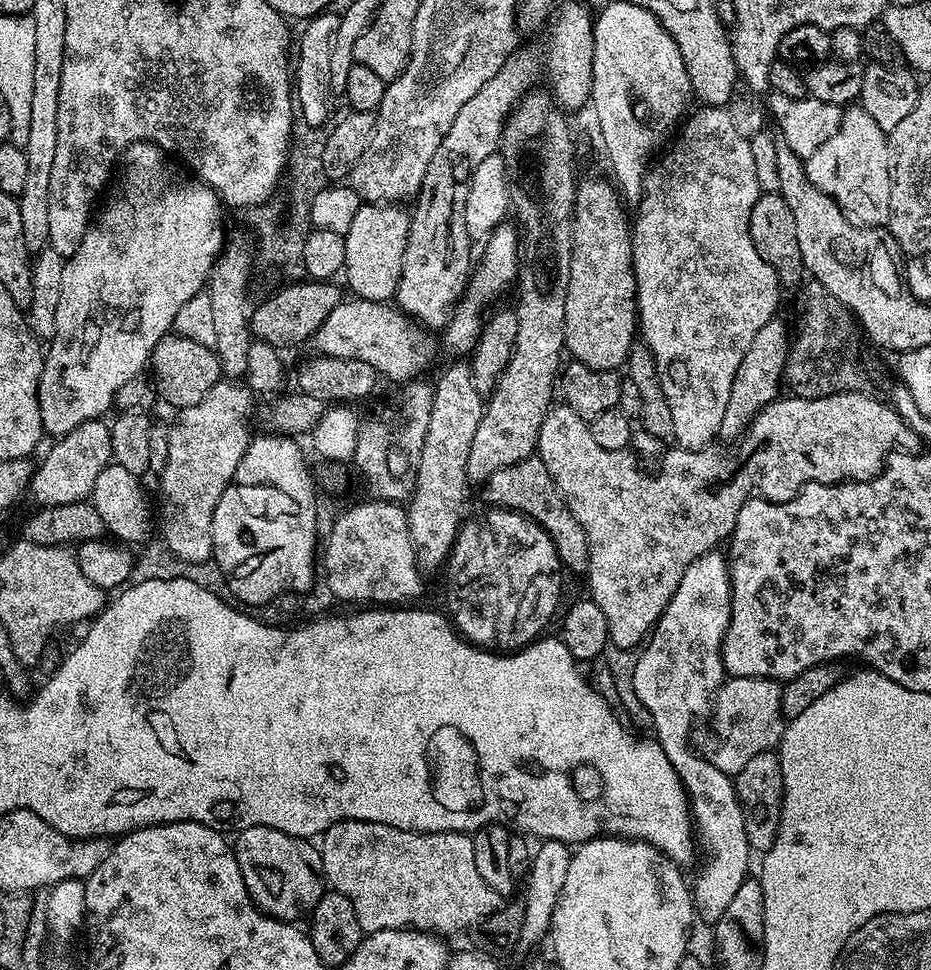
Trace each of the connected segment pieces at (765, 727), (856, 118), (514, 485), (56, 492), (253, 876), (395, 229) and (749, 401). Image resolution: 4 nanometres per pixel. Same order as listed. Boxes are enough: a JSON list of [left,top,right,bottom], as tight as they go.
[[698,676,786,777],[804,106,892,229],[483,454,588,574],[28,419,112,508],[234,826,326,922],[342,203,410,302],[719,318,790,441]]

